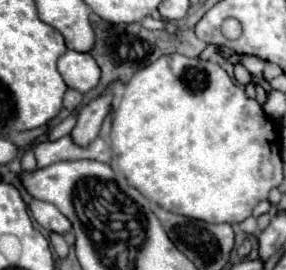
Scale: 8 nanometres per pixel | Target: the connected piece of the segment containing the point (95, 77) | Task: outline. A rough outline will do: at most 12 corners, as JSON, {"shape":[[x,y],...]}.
{"shape":[[68,50],[58,72],[68,88],[88,92],[100,82],[92,54]]}

